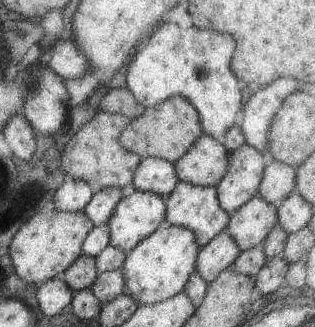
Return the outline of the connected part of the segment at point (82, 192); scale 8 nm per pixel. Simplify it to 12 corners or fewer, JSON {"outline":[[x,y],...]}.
{"outline":[[67,178],[54,192],[57,211],[83,211],[94,194],[90,184]]}

